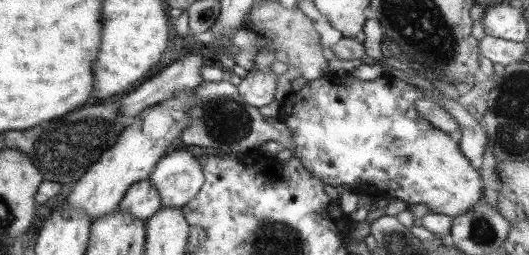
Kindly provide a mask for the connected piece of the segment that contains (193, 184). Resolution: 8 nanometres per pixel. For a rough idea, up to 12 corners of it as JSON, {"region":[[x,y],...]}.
{"region":[[179,148],[157,161],[148,180],[161,206],[181,208],[204,178],[197,158]]}

